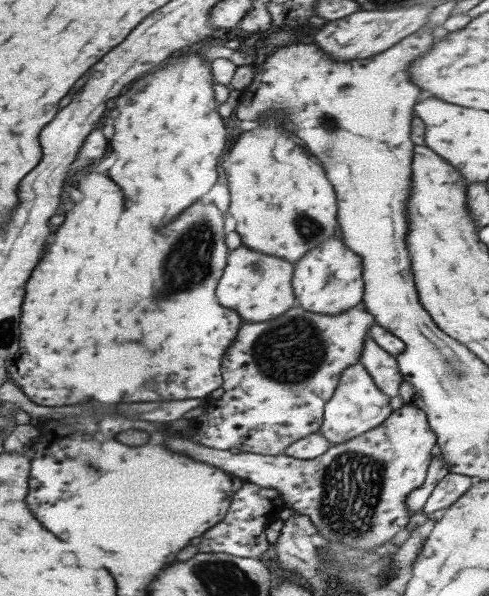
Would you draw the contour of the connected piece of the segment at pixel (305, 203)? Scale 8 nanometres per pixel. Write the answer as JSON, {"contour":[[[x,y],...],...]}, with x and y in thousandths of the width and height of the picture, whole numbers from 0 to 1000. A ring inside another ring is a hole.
{"contour":[[[548,200],[515,220],[495,220],[479,240],[479,250],[454,263],[454,277],[466,290],[466,357],[479,364],[479,388],[491,394],[495,414],[605,445],[626,421],[658,411],[679,398],[691,398],[691,341],[687,324],[675,314],[679,307],[671,307],[671,297],[663,297],[654,277],[630,270],[630,263],[613,253],[605,230],[564,213],[564,203]]]}

